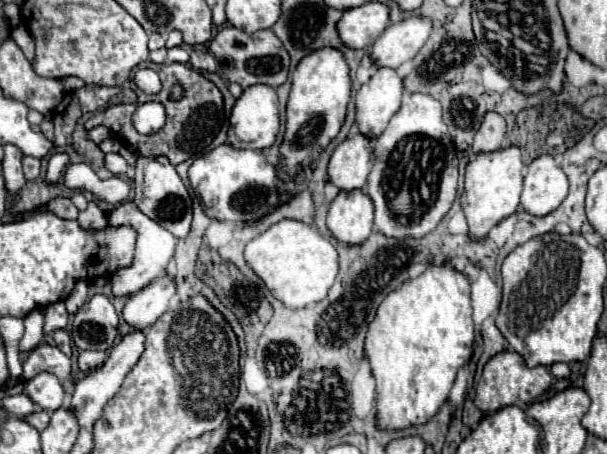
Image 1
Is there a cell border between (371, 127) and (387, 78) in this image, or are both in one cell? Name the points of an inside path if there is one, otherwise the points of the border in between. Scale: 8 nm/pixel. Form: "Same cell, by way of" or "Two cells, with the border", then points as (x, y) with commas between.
Same cell, by way of (378, 101)

